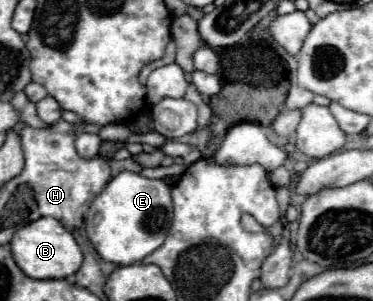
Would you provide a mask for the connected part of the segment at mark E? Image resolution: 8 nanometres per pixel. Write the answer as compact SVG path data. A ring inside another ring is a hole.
M124 171L112 177L106 189L92 201L84 221L86 233L104 261L132 265L164 243L172 223L172 209L170 185L160 179L148 179L140 173Z

